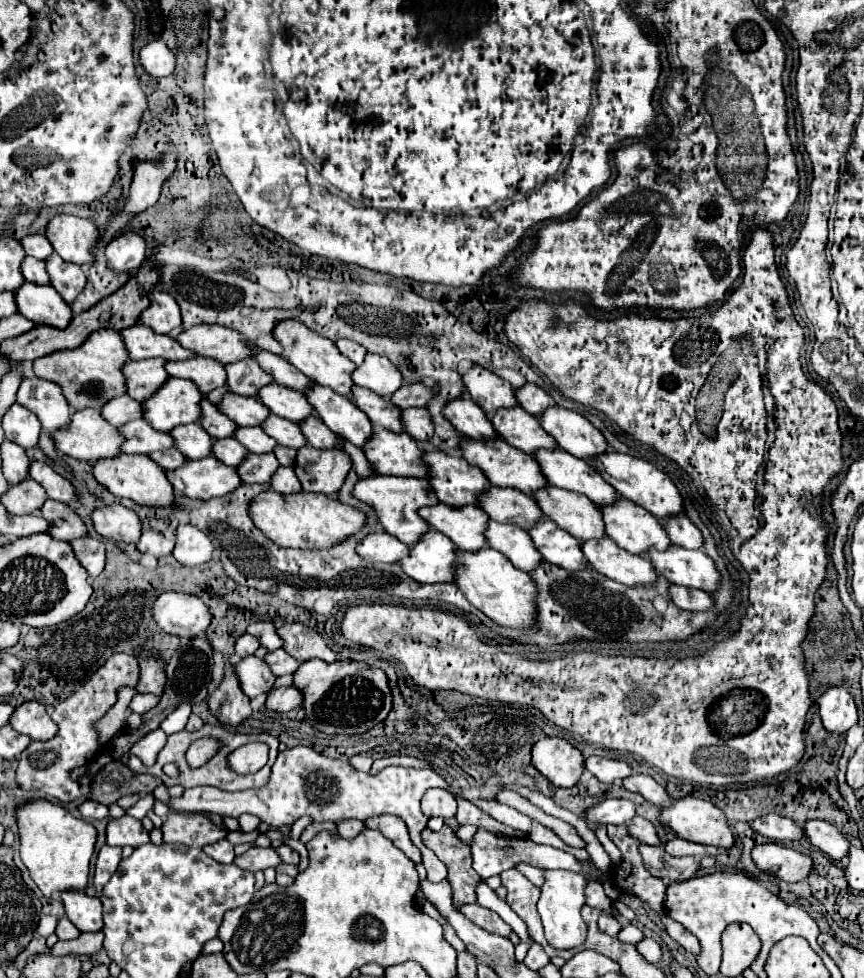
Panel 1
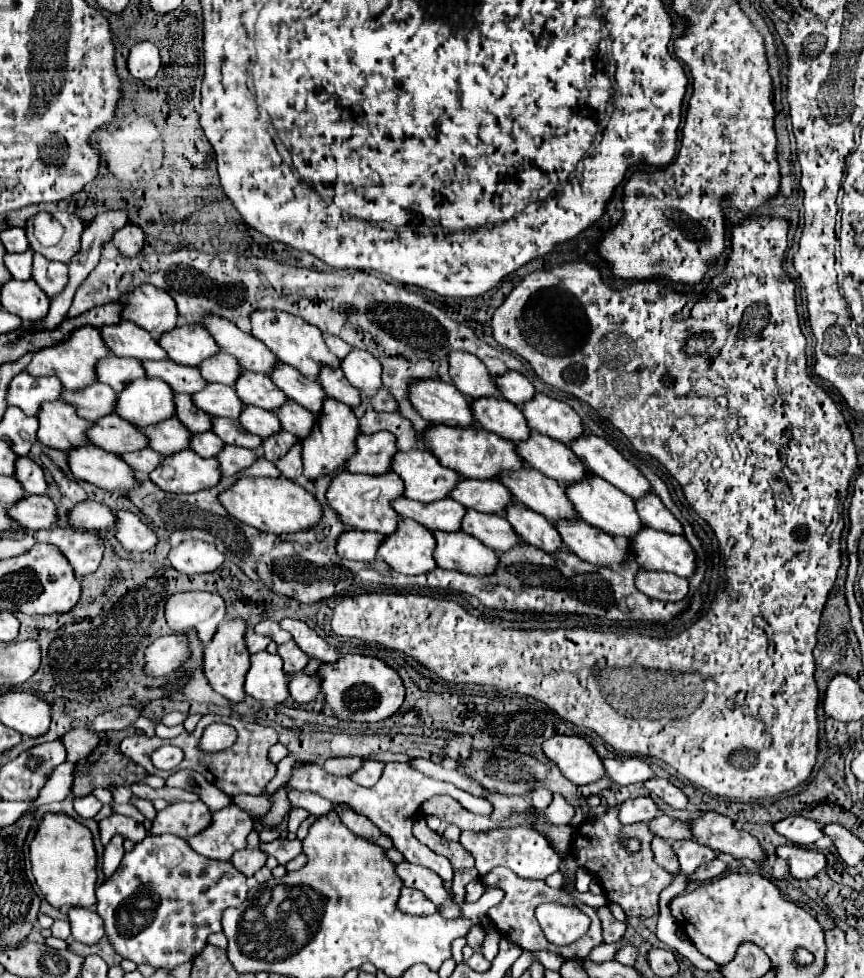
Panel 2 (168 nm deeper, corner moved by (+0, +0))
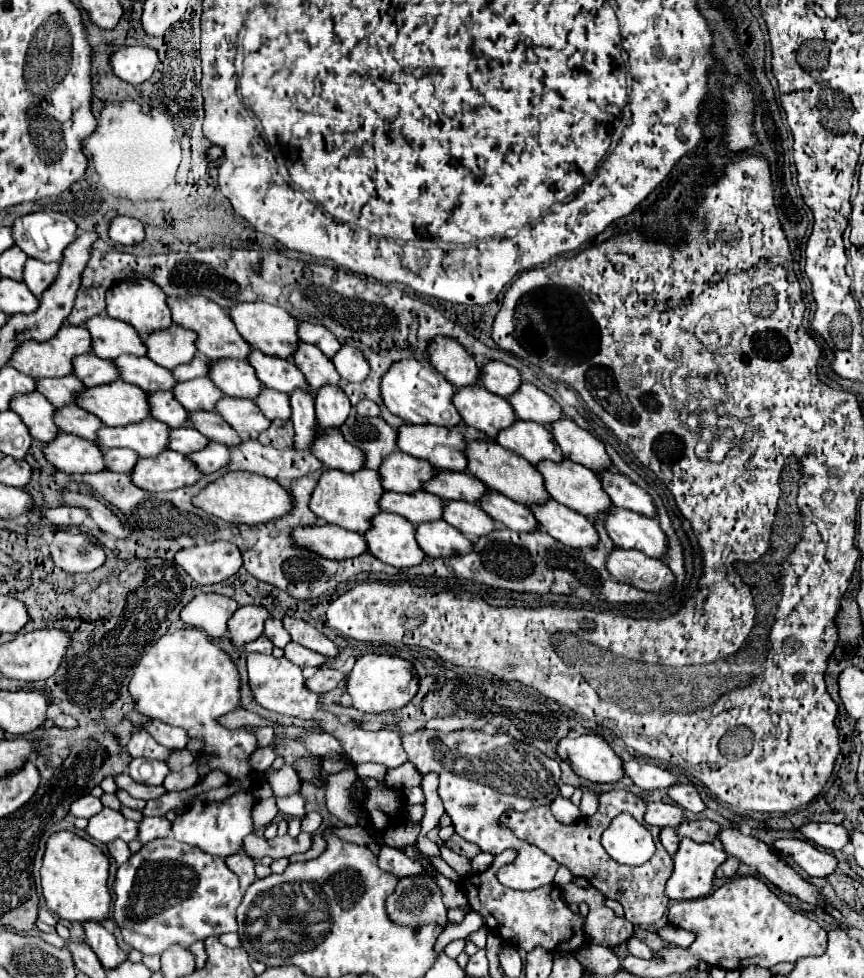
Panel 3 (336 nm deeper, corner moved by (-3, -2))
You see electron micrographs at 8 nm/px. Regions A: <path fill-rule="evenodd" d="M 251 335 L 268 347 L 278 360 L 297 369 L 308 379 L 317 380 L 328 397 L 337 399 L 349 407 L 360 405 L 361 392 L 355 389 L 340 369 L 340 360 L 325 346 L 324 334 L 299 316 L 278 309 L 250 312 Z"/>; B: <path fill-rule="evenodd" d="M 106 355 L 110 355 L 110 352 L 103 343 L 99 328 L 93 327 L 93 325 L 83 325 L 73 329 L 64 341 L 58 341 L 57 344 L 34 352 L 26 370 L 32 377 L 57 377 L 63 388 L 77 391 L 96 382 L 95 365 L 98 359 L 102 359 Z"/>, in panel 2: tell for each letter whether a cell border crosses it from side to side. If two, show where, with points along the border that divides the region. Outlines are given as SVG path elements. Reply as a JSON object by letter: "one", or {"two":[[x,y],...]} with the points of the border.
{"A":{"two":[[339,368],[323,363],[317,372],[317,379]]},"B":"one"}

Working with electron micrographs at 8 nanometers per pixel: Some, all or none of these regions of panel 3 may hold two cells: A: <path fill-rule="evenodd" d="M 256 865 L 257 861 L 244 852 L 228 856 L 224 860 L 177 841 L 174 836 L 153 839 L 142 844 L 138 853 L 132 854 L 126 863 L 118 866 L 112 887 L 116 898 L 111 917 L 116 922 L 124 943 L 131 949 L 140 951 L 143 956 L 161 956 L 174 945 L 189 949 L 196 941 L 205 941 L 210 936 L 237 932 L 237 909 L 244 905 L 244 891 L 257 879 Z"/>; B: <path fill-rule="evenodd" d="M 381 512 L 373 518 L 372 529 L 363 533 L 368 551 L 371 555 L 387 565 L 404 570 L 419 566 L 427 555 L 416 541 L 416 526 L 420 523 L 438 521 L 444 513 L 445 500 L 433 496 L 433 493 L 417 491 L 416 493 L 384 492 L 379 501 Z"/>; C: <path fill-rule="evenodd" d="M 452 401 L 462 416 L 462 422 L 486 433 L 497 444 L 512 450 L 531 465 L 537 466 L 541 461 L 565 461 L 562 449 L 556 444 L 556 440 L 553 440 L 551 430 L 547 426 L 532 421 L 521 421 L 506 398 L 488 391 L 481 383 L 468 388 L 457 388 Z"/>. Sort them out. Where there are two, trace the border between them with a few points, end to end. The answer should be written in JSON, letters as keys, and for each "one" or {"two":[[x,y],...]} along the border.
{"A":{"two":[[225,860],[225,864],[238,877],[239,885],[244,890]]},"B":{"two":[[381,511],[399,514],[416,525]]},"C":{"two":[[517,418],[513,424],[504,428],[494,440]]}}

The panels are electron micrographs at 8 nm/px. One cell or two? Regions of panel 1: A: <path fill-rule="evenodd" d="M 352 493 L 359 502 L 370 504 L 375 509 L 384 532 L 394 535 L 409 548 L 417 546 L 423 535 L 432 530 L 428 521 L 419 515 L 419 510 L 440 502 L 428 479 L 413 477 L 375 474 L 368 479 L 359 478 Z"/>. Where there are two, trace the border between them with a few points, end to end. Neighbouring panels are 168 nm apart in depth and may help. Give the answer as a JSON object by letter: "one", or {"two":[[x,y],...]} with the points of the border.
{"A":"one"}

